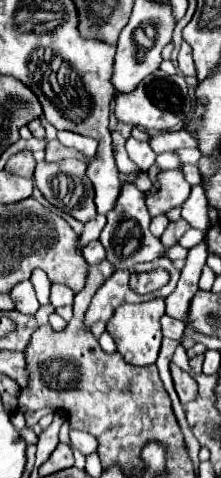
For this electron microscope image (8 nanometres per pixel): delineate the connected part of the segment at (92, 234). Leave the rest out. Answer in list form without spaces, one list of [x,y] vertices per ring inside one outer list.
[[[97,214],[95,219],[90,219],[86,225],[84,225],[84,231],[80,235],[80,245],[86,245],[88,241],[92,239],[98,239],[103,227],[106,224],[106,217],[102,214]]]

